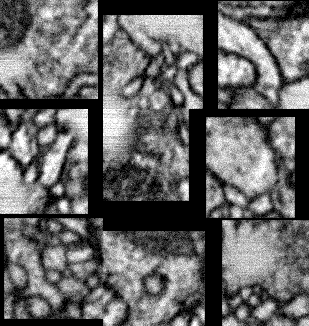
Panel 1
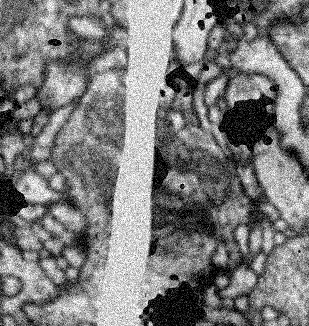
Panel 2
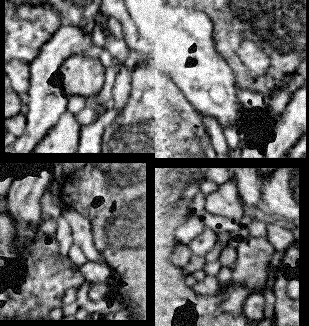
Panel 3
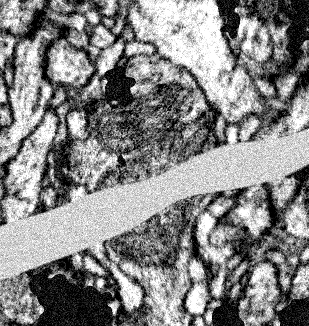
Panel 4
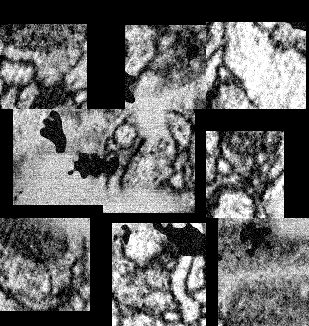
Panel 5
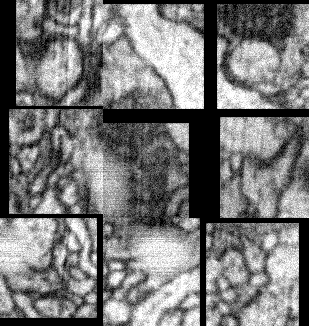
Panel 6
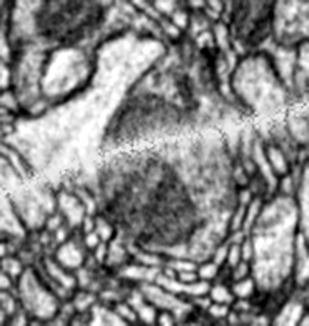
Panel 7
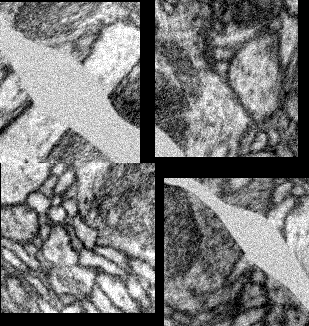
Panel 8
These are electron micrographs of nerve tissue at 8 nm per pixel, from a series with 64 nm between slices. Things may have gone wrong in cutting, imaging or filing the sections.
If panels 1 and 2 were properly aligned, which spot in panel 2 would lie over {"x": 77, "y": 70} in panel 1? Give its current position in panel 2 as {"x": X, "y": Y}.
{"x": 54, "y": 63}

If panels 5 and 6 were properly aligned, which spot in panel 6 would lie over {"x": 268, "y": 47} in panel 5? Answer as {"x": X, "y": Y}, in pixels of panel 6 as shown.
{"x": 160, "y": 12}

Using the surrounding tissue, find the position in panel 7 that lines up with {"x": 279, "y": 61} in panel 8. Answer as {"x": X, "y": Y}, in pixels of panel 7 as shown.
{"x": 276, "y": 76}

